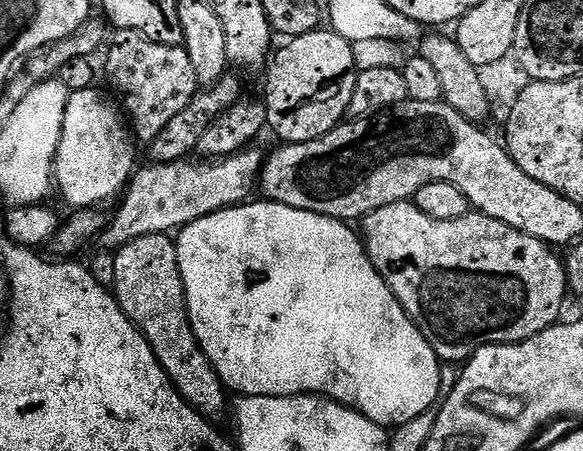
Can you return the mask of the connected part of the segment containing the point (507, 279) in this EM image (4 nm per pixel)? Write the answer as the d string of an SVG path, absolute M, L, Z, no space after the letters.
M412 200L391 203L387 207L379 207L379 211L369 214L364 218L365 233L363 240L365 248L369 251L371 263L379 271L379 275L387 284L389 289L397 297L397 301L405 308L405 314L411 318L421 330L421 334L429 340L429 346L436 351L438 358L442 362L458 361L464 362L473 356L476 349L482 345L517 345L525 341L528 337L533 337L537 333L542 333L545 329L550 329L558 324L561 313L561 304L567 298L567 286L565 284L565 266L560 256L556 257L554 250L546 245L544 241L535 239L518 229L512 229L507 223L499 219L491 219L484 213L471 211L465 217L451 219L450 221L433 221L419 207L413 204Z

